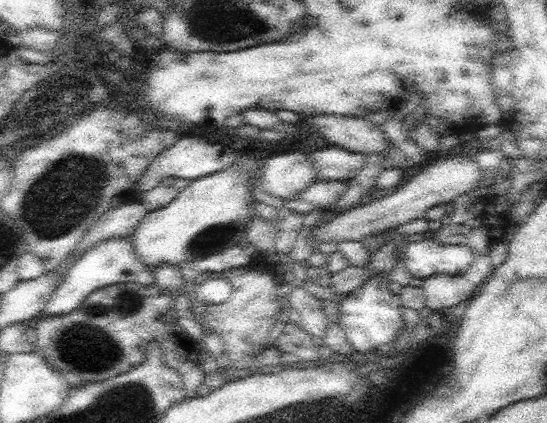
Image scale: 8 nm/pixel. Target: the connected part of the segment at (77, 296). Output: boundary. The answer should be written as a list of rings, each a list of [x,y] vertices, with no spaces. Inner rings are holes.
[[[130,237],[110,238],[102,244],[98,244],[92,250],[88,250],[72,266],[63,278],[62,284],[55,288],[54,294],[45,305],[40,317],[65,315],[75,311],[82,300],[86,300],[94,290],[100,290],[108,284],[120,284],[124,282],[136,282],[142,286],[154,284],[154,271],[146,268],[134,252]]]

